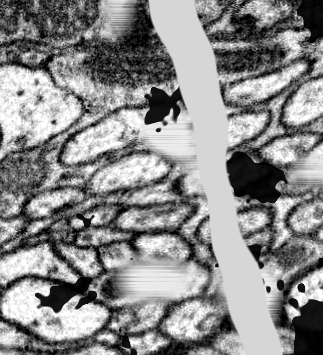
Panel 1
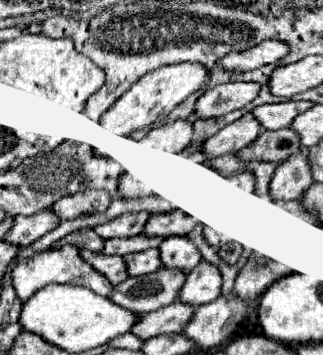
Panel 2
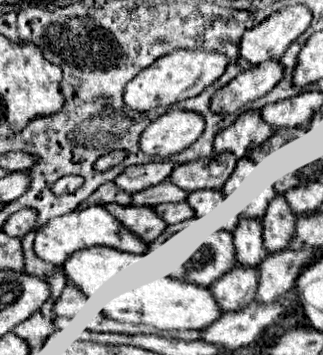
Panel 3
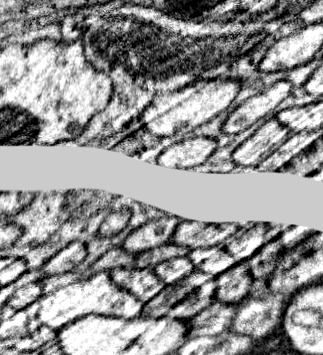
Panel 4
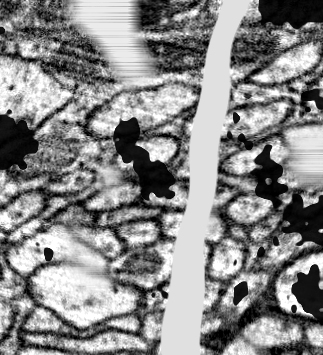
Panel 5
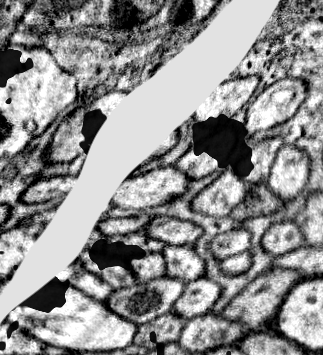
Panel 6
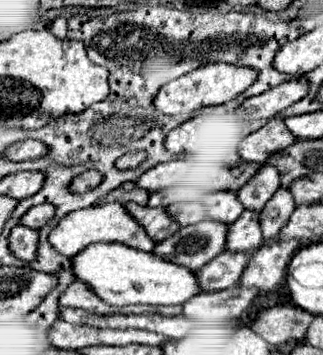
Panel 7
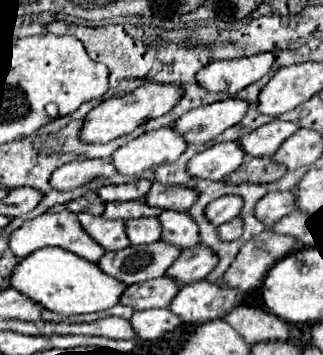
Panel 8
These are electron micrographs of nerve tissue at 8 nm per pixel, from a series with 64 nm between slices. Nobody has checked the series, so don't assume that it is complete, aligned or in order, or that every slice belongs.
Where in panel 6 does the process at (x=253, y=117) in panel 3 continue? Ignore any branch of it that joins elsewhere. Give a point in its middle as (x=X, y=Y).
(x=219, y=199)

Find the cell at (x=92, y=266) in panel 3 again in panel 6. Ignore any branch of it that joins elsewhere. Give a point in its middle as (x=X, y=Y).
(x=58, y=315)

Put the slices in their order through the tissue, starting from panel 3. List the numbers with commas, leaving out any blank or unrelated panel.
3, 7, 4, 5, 2, 1, 8, 6

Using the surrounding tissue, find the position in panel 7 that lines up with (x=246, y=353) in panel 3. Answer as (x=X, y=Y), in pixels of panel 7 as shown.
(x=233, y=325)

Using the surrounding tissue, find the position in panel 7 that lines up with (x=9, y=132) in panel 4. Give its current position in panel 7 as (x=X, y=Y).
(x=15, y=101)

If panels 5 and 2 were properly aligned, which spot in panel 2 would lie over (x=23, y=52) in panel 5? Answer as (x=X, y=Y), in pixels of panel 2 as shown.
(x=51, y=31)

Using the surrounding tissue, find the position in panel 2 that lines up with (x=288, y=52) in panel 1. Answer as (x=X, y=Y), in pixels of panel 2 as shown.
(x=253, y=36)

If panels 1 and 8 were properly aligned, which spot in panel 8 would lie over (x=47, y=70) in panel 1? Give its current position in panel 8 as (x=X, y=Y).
(x=78, y=39)

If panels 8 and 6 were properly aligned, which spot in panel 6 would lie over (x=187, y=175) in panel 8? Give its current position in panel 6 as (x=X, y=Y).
(x=198, y=206)

